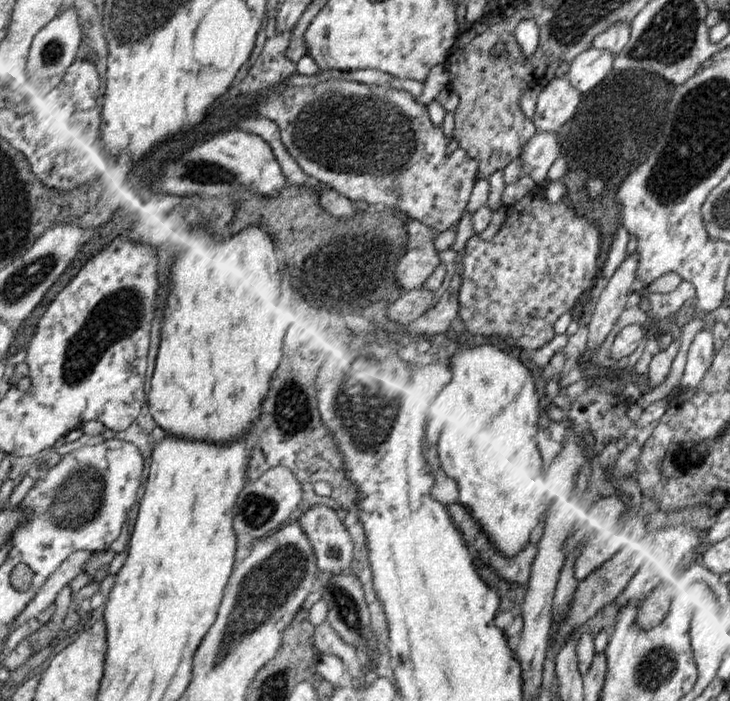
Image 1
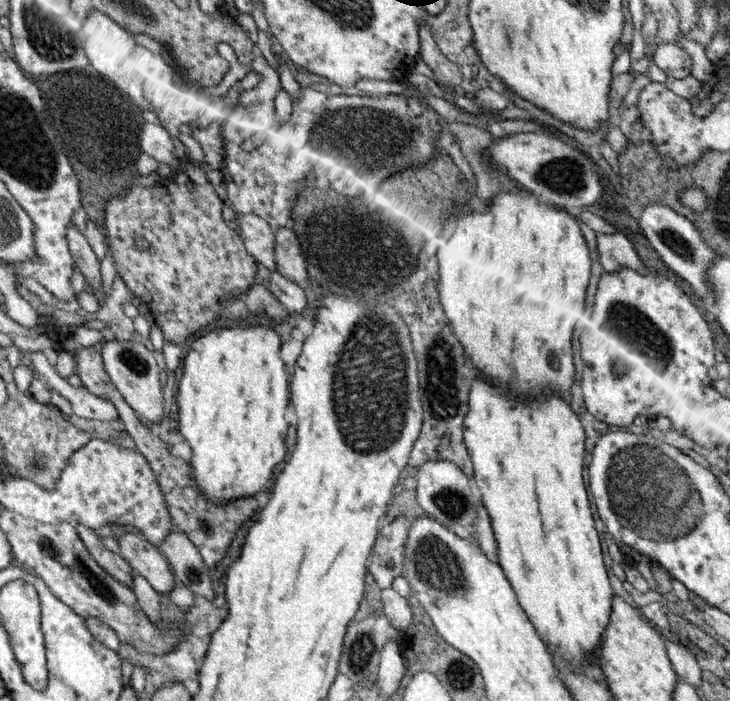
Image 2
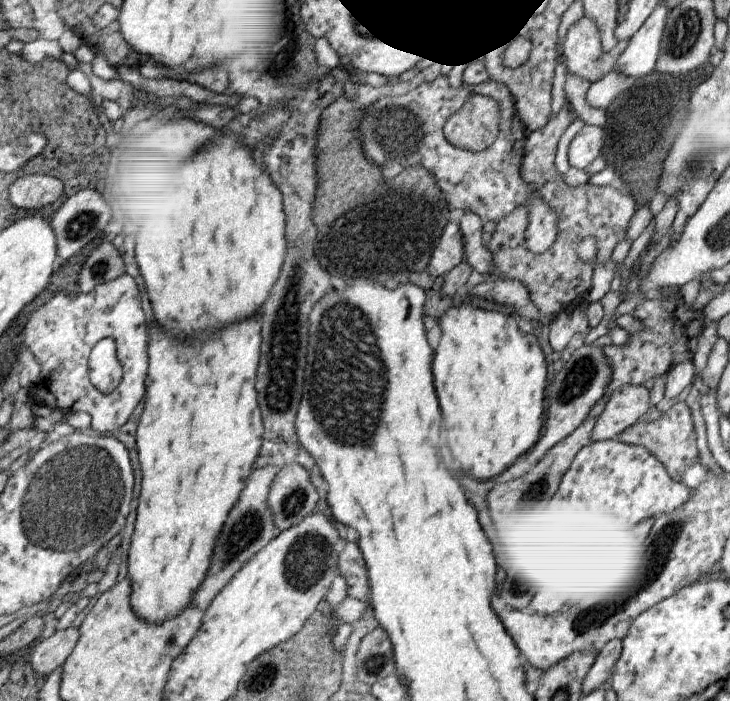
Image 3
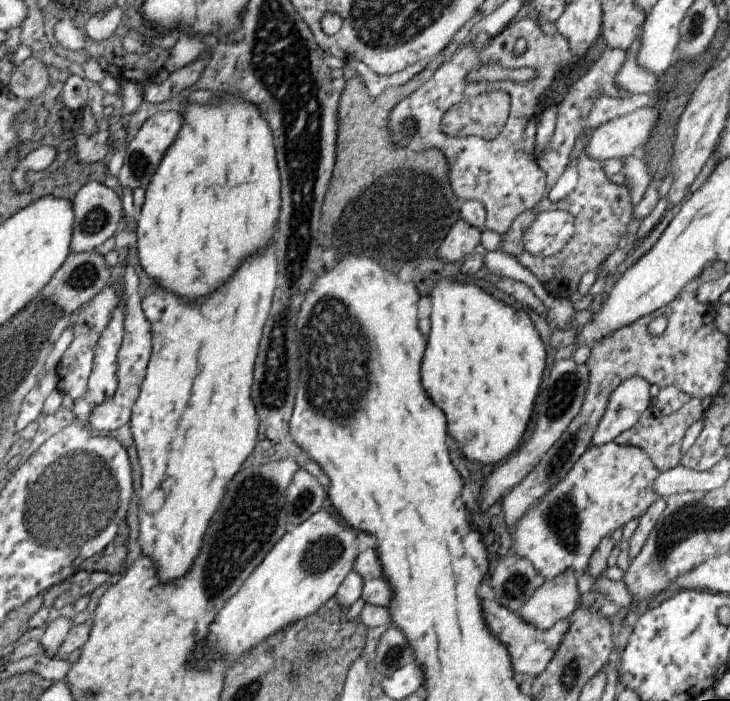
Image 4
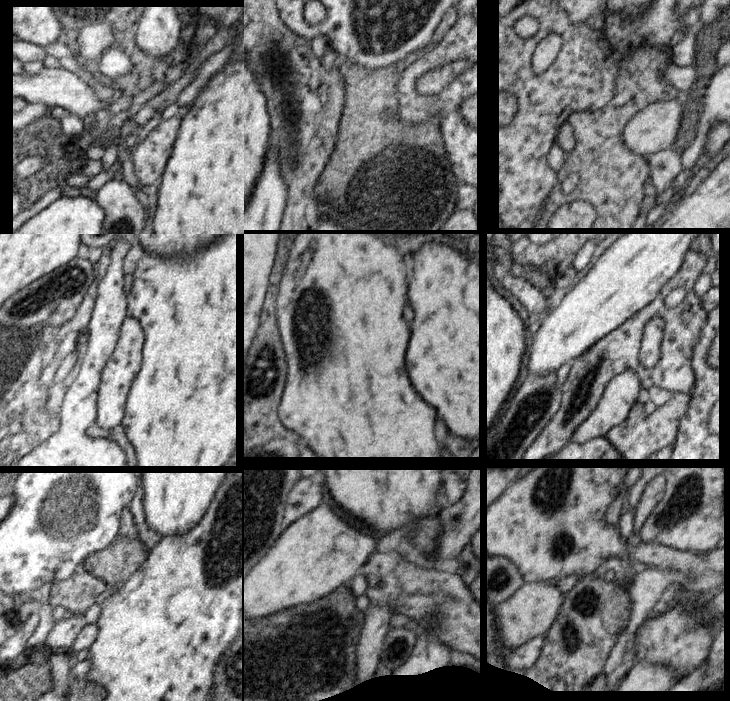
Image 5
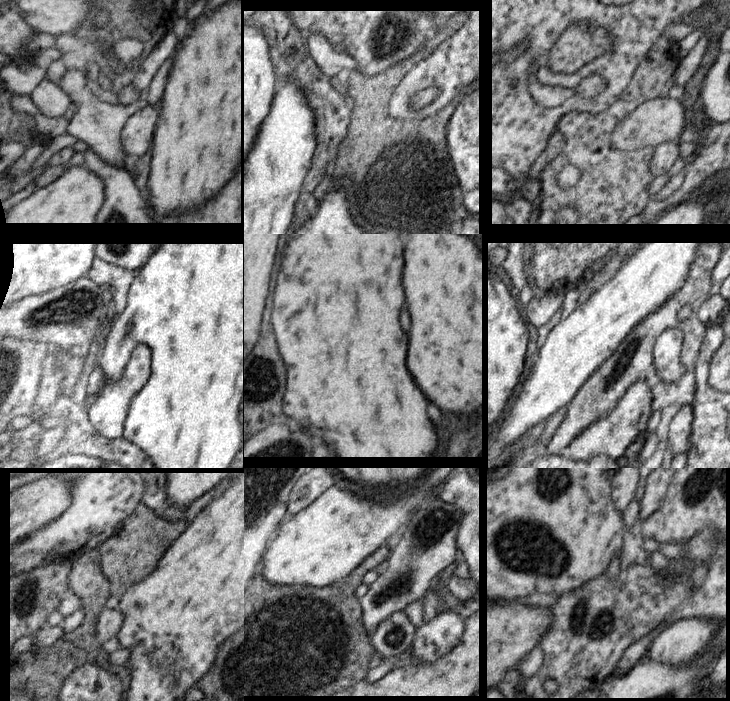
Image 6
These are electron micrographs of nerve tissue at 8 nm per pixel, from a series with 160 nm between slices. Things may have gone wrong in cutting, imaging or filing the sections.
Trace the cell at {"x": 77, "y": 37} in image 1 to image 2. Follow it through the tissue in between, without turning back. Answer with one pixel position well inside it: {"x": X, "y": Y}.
{"x": 668, "y": 60}

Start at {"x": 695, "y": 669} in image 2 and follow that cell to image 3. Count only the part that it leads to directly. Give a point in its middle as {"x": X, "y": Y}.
{"x": 53, "y": 652}

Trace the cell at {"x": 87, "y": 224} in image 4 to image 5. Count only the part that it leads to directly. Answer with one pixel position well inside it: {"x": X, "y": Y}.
{"x": 124, "y": 224}

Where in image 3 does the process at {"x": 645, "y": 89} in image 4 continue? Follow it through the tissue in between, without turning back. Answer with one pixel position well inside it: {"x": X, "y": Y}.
{"x": 600, "y": 94}

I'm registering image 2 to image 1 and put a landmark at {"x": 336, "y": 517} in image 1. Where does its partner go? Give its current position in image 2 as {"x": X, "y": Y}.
{"x": 393, "y": 510}

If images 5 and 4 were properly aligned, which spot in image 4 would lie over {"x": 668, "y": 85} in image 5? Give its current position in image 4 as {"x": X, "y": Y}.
{"x": 656, "y": 91}

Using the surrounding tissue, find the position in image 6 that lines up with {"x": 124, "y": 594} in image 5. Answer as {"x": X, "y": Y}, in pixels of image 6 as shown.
{"x": 135, "y": 594}

